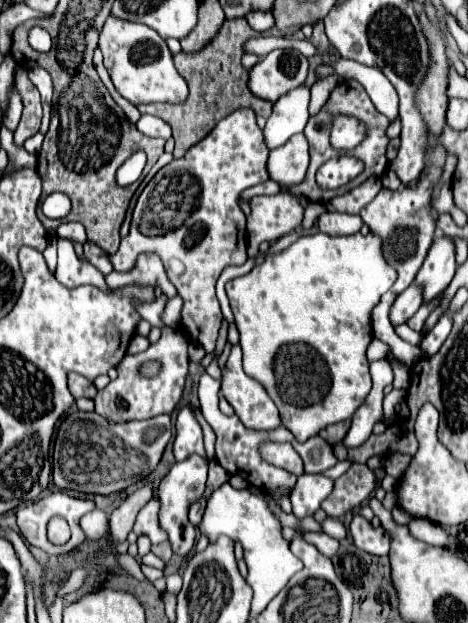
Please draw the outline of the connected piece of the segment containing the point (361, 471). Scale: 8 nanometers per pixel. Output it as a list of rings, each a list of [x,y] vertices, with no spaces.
[[[353,462],[351,468],[335,480],[333,492],[323,500],[321,508],[331,518],[341,518],[345,512],[357,510],[375,492],[377,478],[367,464]]]

